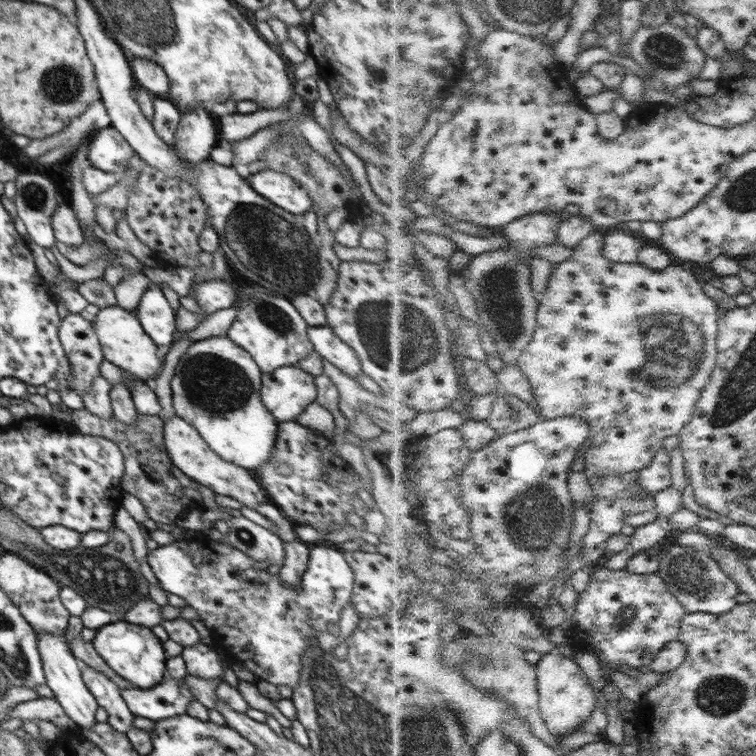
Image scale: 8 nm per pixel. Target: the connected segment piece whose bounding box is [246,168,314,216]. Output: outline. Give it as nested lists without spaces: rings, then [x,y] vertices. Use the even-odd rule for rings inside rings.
[[[268,168],[246,177],[250,188],[286,212],[302,216],[314,209],[306,188],[292,176]]]

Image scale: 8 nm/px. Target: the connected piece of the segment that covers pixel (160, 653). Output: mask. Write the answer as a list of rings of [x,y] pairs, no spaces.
[[[116,620],[97,629],[92,643],[104,662],[122,678],[131,682],[134,687],[148,689],[167,676],[167,653],[162,647],[163,643],[160,644],[160,642],[161,640],[152,633],[150,628]]]

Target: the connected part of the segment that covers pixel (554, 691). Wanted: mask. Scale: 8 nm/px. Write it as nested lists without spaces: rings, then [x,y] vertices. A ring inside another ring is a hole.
[[[556,650],[542,656],[538,662],[541,709],[554,736],[562,738],[580,728],[596,710],[598,693],[590,678],[574,656],[564,656]]]

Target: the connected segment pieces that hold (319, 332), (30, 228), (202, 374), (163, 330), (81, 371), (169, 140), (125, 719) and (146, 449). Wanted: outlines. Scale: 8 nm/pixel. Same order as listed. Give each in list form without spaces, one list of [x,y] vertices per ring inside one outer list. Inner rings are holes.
[[[327,324],[309,326],[308,338],[313,344],[314,351],[348,376],[358,380],[358,375],[364,373],[356,351],[340,340],[340,337]]]
[[[19,174],[15,185],[17,191],[13,202],[20,220],[38,246],[50,249],[56,244],[51,218],[61,203],[54,182],[40,174]]]
[[[218,336],[192,342],[188,350],[182,354],[170,381],[176,416],[194,426],[208,446],[222,459],[248,469],[253,475],[274,452],[279,424],[260,396],[262,375],[261,368],[249,352],[234,344],[227,336]]]
[[[156,283],[144,292],[134,313],[144,332],[157,345],[170,345],[180,337],[179,330],[176,329],[175,311]]]
[[[70,313],[61,320],[59,339],[74,377],[68,388],[84,396],[92,380],[100,375],[100,363],[105,359],[93,324],[80,313]]]
[[[155,97],[153,100],[154,116],[151,124],[155,134],[165,143],[174,145],[175,133],[181,119],[181,112],[172,100]]]
[[[81,665],[81,674],[86,688],[92,692],[98,706],[109,714],[107,722],[118,732],[126,734],[134,727],[134,715],[120,694],[121,688],[108,676],[94,670],[90,665]]]
[[[72,409],[72,423],[78,432],[114,441],[123,454],[125,475],[121,479],[121,488],[136,498],[146,510],[147,516],[155,522],[175,523],[184,510],[204,508],[200,484],[186,477],[171,461],[164,440],[164,422],[158,415],[139,414],[136,425],[122,423],[115,416],[101,419],[98,415],[84,409]]]

